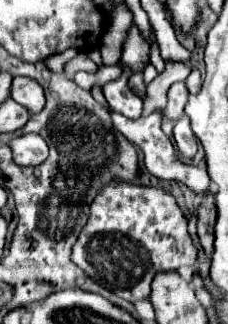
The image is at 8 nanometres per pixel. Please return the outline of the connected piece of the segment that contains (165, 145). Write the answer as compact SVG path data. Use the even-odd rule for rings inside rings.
M110 111L110 115L112 115L114 127L116 127L118 131L122 131L122 135L124 135L126 139L130 139L134 145L138 145L138 147L144 151L144 163L146 163L146 167L148 167L148 171L150 171L152 175L156 175L156 177L161 180L180 181L180 183L184 183L186 187L190 187L192 191L196 191L198 195L202 195L204 191L210 189L210 177L208 177L205 167L186 165L186 163L182 163L182 161L176 157L172 141L170 141L170 139L164 135L164 131L160 129L160 115L158 115L158 113L152 113L152 115L148 115L148 117L140 119L140 121L126 119L124 115L118 115L118 113L114 113L114 111Z

